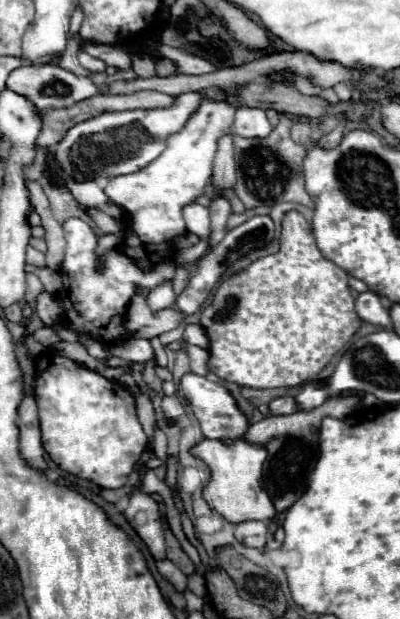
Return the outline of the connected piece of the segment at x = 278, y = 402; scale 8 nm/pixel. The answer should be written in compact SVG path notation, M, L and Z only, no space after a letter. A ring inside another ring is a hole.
M283 396L283 398L271 400L269 410L271 410L271 414L293 414L299 410L299 404L291 396Z

